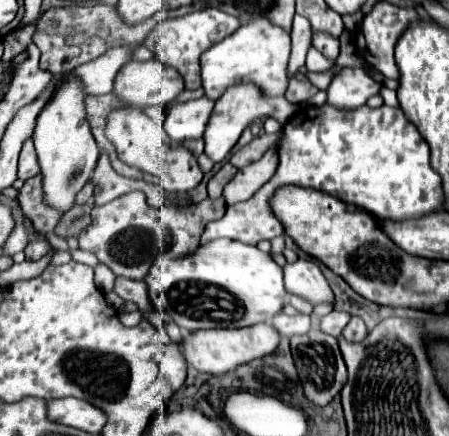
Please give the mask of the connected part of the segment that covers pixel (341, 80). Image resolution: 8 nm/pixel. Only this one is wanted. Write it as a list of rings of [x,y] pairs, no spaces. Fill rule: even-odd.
[[[342,69],[326,89],[326,105],[334,109],[358,109],[370,95],[376,95],[380,85],[364,73],[364,69]]]

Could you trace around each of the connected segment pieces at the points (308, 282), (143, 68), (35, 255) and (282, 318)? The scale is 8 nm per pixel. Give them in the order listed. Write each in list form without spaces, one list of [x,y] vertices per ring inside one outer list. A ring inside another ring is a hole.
[[[298,259],[284,265],[284,285],[290,293],[308,299],[312,305],[334,301],[332,289],[314,261]]]
[[[130,61],[114,79],[114,95],[132,107],[166,107],[184,89],[182,77],[172,67],[150,61]]]
[[[30,241],[28,243],[28,247],[24,249],[24,253],[26,253],[26,259],[40,259],[42,255],[46,255],[48,253],[48,249],[50,249],[50,243],[44,243],[44,241]]]
[[[280,313],[280,315],[276,315],[276,317],[272,319],[272,327],[274,327],[280,335],[286,335],[286,337],[302,335],[302,333],[308,333],[308,329],[310,329],[310,317],[308,317],[308,315],[288,317],[288,315]]]

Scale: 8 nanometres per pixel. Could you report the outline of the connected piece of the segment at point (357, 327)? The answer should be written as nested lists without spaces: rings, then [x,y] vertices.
[[[352,317],[350,323],[344,327],[342,335],[346,339],[350,339],[350,341],[362,341],[366,337],[366,325],[364,325],[364,321],[360,317]]]

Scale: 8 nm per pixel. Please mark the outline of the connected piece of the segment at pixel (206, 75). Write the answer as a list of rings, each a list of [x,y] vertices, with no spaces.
[[[256,17],[250,21],[244,21],[236,33],[226,37],[224,41],[212,45],[206,53],[202,53],[200,67],[202,67],[202,89],[204,97],[216,101],[226,87],[238,85],[238,83],[252,83],[260,89],[264,97],[280,97],[286,93],[288,87],[288,65],[290,55],[290,35],[280,29],[278,25],[270,23],[266,17]]]

